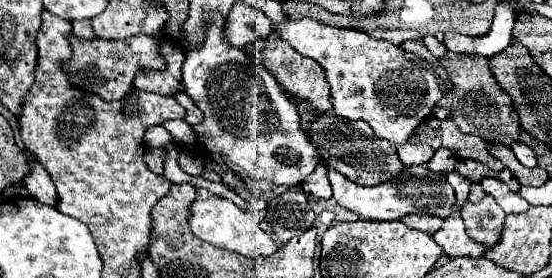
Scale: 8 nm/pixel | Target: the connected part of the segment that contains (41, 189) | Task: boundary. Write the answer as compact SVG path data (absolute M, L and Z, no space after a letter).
M29 153L29 157L31 157L31 169L29 169L27 177L23 179L25 189L29 191L31 197L39 199L45 205L53 205L55 207L57 191L55 191L55 185L51 181L49 171L41 165L41 161L33 153Z

